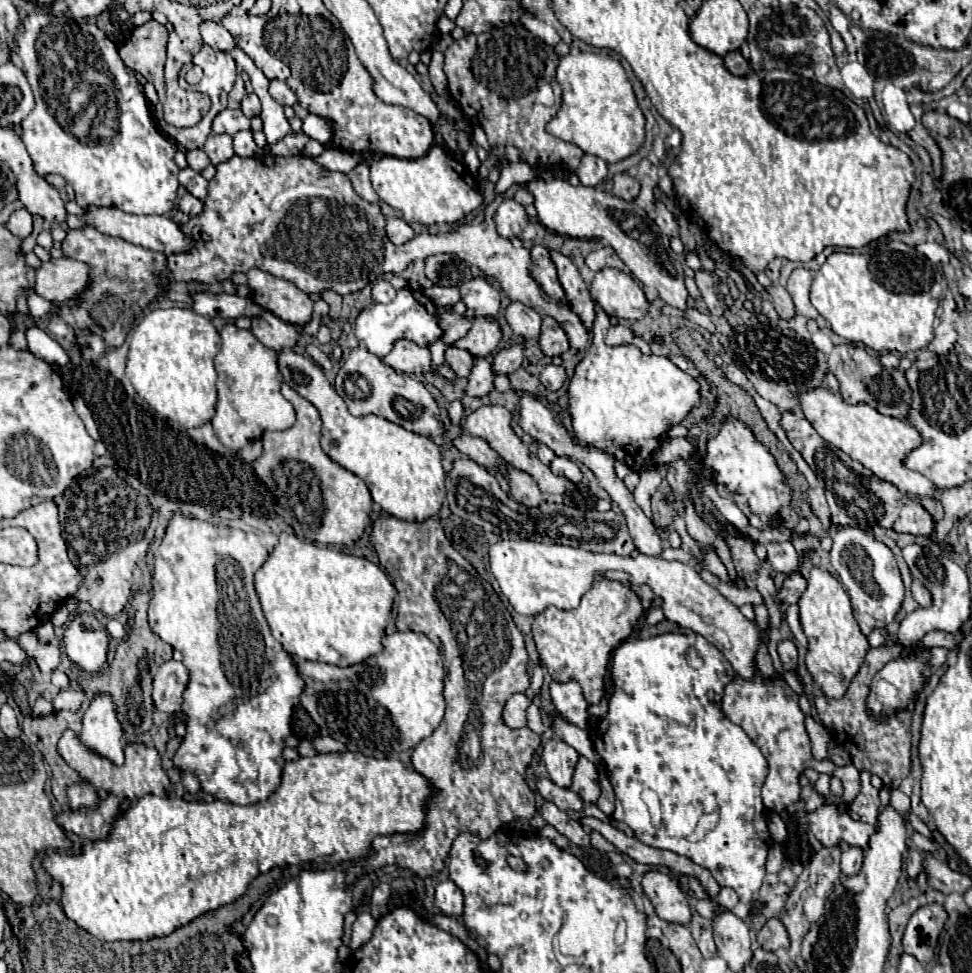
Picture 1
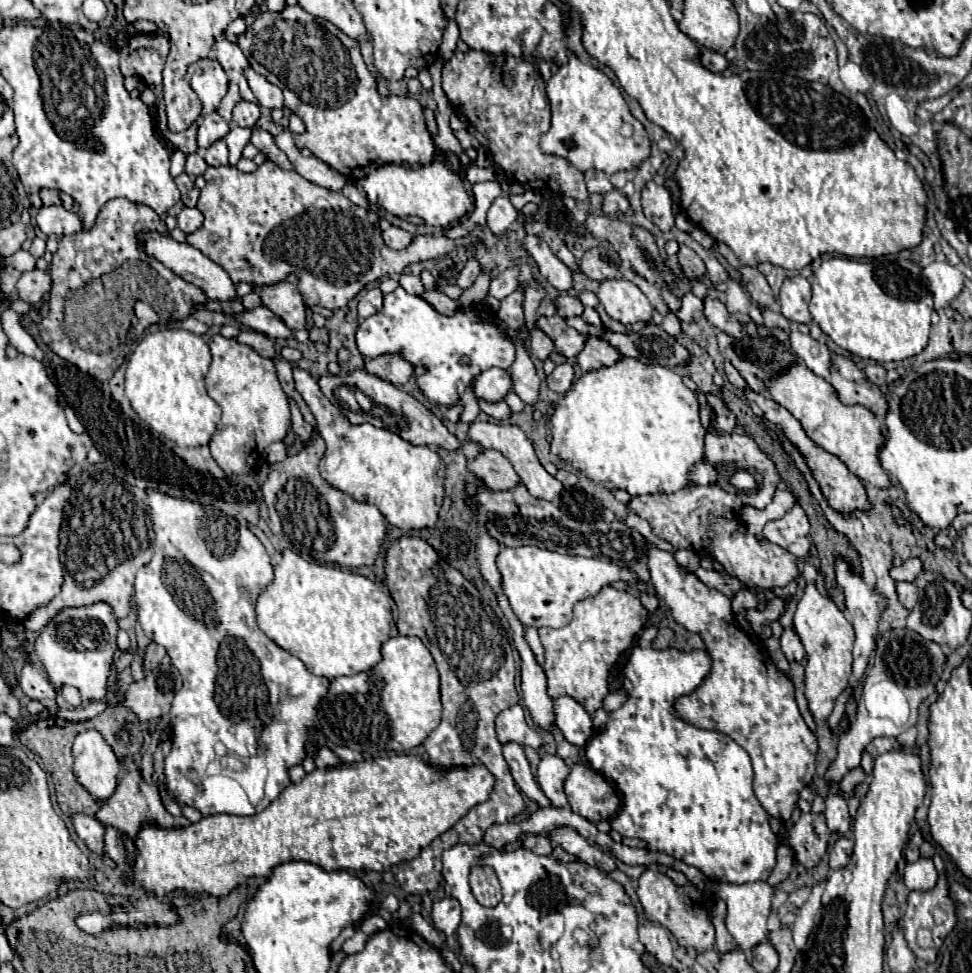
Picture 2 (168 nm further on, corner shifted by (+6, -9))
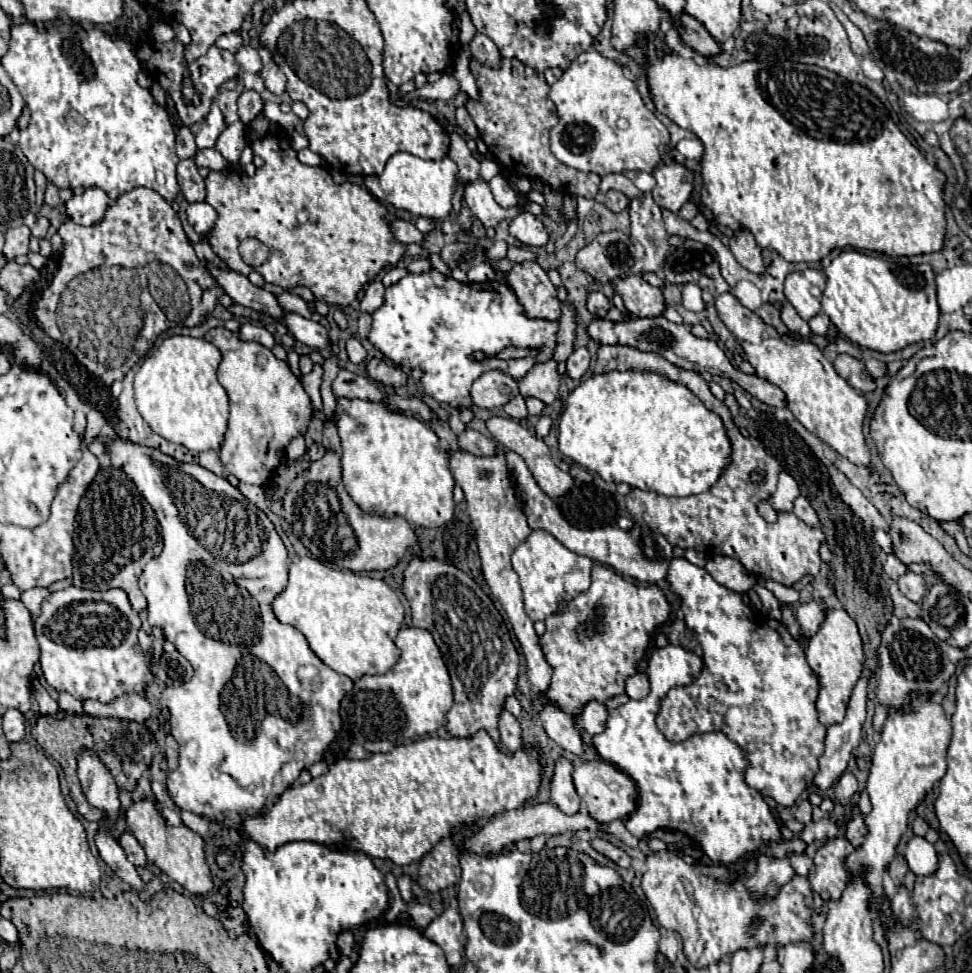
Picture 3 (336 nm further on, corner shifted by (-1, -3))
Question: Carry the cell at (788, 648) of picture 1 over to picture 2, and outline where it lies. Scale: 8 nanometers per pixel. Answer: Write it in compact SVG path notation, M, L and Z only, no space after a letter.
M790 629L782 633L782 637L780 637L780 647L782 647L784 657L786 657L790 663L794 661L794 653L804 653L798 635L796 635L794 631L790 631Z

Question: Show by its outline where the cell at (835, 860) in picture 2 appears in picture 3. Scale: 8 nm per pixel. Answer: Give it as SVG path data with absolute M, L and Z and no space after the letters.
M857 815L849 825L847 825L847 831L845 831L847 839L853 843L853 845L861 845L865 841L865 835L867 835L867 825L865 825L865 819L863 815Z

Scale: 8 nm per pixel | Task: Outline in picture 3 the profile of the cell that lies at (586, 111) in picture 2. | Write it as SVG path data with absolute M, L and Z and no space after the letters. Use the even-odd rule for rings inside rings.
M599 51L581 53L559 81L551 87L549 99L557 105L559 123L551 129L551 151L567 167L593 171L597 175L645 171L651 173L669 145L667 127L645 107L635 81L623 75L623 67ZM623 117L629 127L619 129L615 121Z

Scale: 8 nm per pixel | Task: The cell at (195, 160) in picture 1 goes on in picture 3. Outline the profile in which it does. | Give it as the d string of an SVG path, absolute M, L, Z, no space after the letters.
M203 149L195 155L197 167L207 167L211 171L223 171L229 167L229 161L217 149Z

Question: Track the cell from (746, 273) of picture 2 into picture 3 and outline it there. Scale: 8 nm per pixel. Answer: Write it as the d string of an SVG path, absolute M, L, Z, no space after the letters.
M741 227L739 231L735 231L729 241L729 249L745 269L749 269L751 273L763 273L765 263L761 259L761 247L755 243L755 237L749 233L749 229Z

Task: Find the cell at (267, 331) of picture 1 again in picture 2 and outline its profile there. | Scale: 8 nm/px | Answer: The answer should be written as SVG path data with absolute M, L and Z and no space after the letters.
M240 331L238 341L244 343L244 345L250 345L262 357L274 357L274 353L276 353L274 341L268 339L266 335L262 335L262 333L256 333L256 331Z

